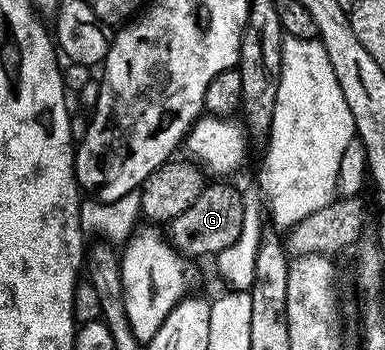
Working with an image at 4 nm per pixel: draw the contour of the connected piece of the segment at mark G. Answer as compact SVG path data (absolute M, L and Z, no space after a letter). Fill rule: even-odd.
M230 183L207 184L202 190L200 199L184 211L184 215L177 217L175 221L169 222L168 237L175 249L187 258L210 257L213 258L220 251L232 247L240 235L240 227L244 223L244 211L246 205L242 197L233 189Z

